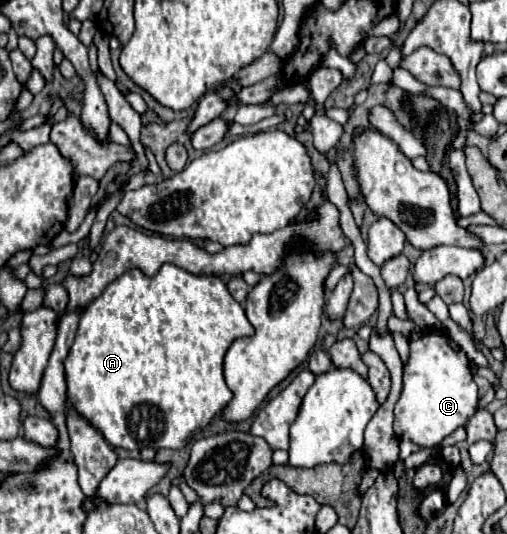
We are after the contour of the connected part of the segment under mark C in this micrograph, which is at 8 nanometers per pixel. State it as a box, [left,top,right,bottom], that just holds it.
[395,332,477,448]

